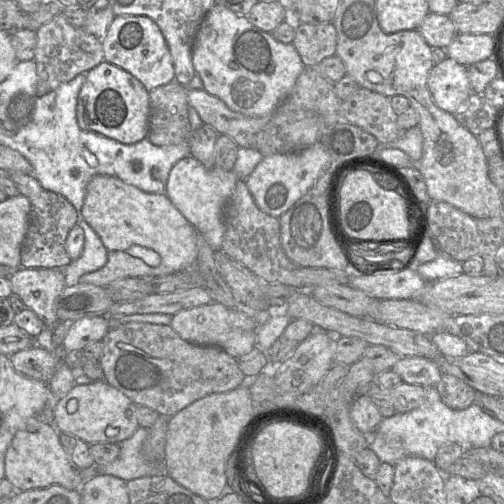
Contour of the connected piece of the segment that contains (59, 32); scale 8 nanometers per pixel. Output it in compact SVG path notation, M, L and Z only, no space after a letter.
M62 13L43 24L36 33L37 44L33 60L36 64L38 95L55 90L80 73L88 73L104 61L102 39L86 32L82 27L72 26Z

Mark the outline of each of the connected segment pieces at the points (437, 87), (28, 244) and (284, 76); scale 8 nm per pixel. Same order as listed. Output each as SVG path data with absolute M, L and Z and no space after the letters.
M448 57L433 66L427 84L435 104L451 114L472 93L466 67Z
M43 190L30 198L28 227L20 251L22 268L62 268L72 261L68 256L65 243L70 230L77 224L78 213L74 206L62 195Z
M215 3L203 18L193 40L192 63L195 72L200 76L204 90L221 99L231 110L249 117L270 117L278 106L288 97L293 89L297 78L302 73L305 66L301 57L292 43L282 43L277 41L270 33L264 32L255 27L246 17L232 10Z

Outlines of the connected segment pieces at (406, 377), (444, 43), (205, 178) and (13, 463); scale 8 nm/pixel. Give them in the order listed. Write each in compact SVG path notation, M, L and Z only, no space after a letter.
M417 356L402 357L391 369L400 376L402 382L421 386L435 386L443 375L436 363L424 357Z
M428 13L417 28L431 48L446 48L458 35L449 15Z
M192 156L179 160L169 172L165 194L215 251L222 245L225 210L238 180L232 170L206 168Z
M41 416L29 419L14 435L5 455L5 478L13 484L16 492L43 489L52 485L59 485L67 490L79 490L83 484L80 470L72 463L60 442L60 432Z

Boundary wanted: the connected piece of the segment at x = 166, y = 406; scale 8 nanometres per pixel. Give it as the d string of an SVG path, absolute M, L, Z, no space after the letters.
M123 323L120 327L109 330L101 341L103 350L99 363L104 380L126 395L135 405L153 409L166 417L173 416L207 395L225 393L247 383L236 358L217 346L199 346L183 340L171 325Z

